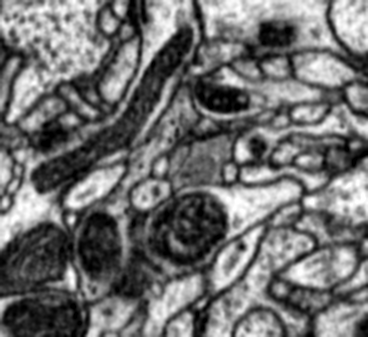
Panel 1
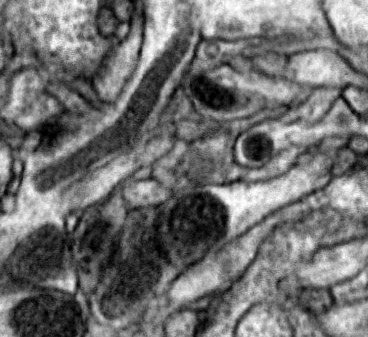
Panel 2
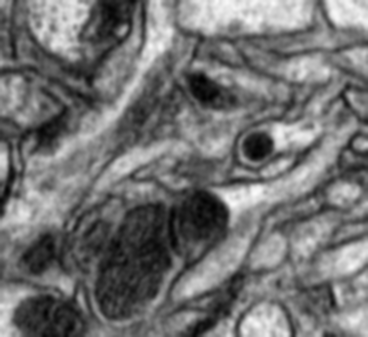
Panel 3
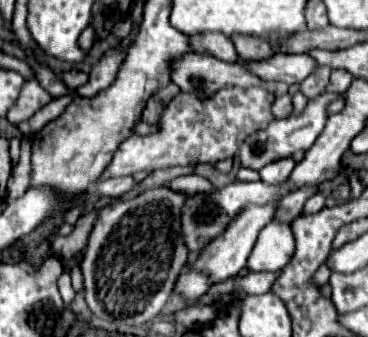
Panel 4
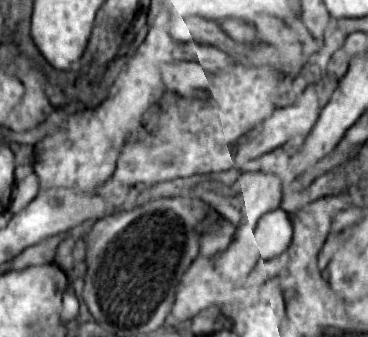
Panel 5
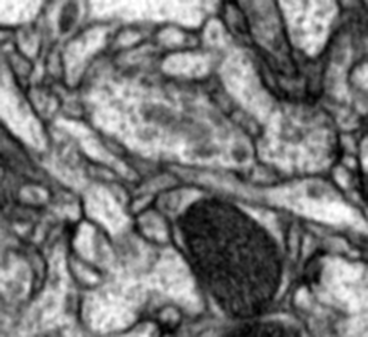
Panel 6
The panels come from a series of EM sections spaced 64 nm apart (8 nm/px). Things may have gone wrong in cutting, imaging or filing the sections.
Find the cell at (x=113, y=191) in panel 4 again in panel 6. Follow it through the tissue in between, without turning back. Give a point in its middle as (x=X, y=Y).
(x=261, y=174)

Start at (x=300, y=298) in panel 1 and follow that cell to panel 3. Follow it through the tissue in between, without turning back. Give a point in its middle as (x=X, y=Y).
(x=322, y=295)

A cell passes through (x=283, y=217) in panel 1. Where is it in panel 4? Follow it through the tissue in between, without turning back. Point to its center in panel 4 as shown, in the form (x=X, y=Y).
(x=319, y=202)

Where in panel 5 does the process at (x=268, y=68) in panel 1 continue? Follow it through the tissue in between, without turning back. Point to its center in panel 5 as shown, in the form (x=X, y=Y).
(x=244, y=32)

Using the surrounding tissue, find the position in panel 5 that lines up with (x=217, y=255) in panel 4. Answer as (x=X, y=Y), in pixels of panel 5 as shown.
(x=221, y=266)

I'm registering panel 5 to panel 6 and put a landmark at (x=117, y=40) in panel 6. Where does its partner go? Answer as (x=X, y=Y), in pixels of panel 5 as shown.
(x=246, y=29)

